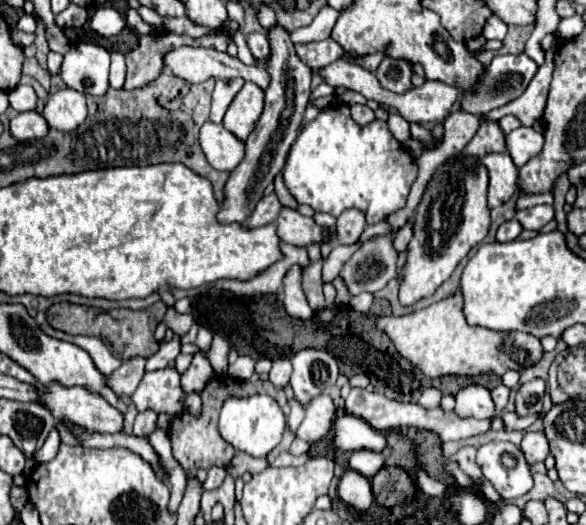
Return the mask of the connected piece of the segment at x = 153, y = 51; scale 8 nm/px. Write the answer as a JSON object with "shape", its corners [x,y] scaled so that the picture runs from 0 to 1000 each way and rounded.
{"shape":[[[259,61],[253,69],[239,69],[239,84],[232,95],[215,103],[215,156],[212,171],[229,171],[242,168],[253,156],[259,156],[273,137],[276,137],[276,103],[304,91],[304,88],[362,88],[365,95],[386,99],[389,72],[386,69],[345,69],[345,72],[321,72],[321,69],[304,69],[304,65],[270,65]]]}

